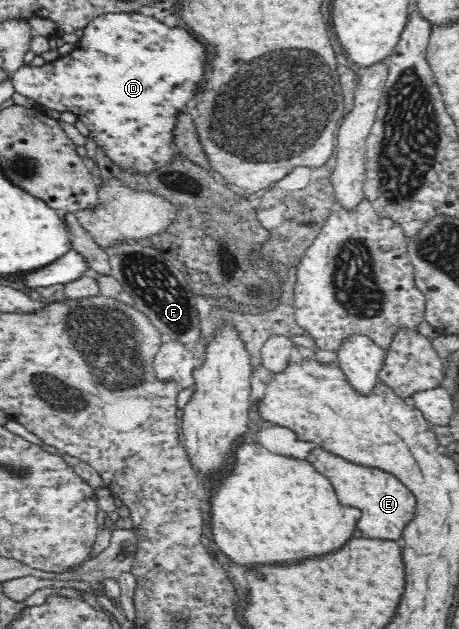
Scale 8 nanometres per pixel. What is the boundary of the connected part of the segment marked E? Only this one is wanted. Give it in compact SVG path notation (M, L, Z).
M318 447L309 451L307 459L313 468L331 481L336 498L342 505L362 512L356 528L361 530L363 536L400 542L403 528L415 516L416 498L396 476L381 469L345 460Z

